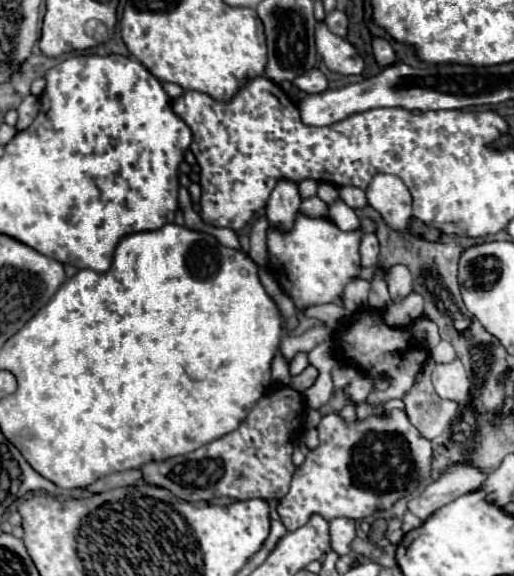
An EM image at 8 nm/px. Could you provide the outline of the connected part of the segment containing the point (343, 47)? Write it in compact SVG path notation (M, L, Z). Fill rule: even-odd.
M316 22L316 52L332 72L344 76L360 74L364 68L364 62L354 46L348 40L332 34L324 22Z

